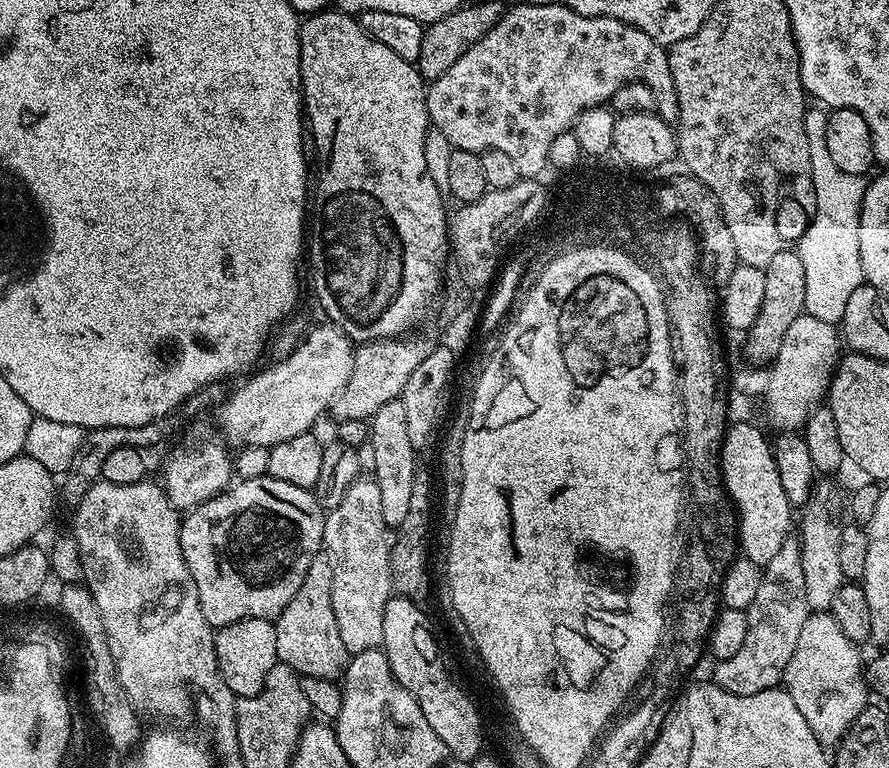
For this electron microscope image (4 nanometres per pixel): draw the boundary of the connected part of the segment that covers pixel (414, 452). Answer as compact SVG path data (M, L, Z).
M399 400L386 402L370 421L370 443L374 450L371 475L378 482L382 494L382 518L389 526L399 526L410 511L410 497L414 494L414 474L418 467L418 449L410 446L410 433L406 426L406 406Z

